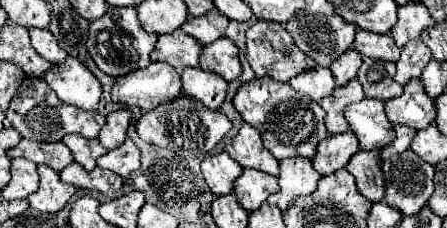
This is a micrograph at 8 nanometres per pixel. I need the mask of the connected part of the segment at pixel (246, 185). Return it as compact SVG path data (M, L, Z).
M244 168L234 182L234 194L248 212L260 208L262 202L266 202L266 198L274 192L278 192L278 178L252 168Z

